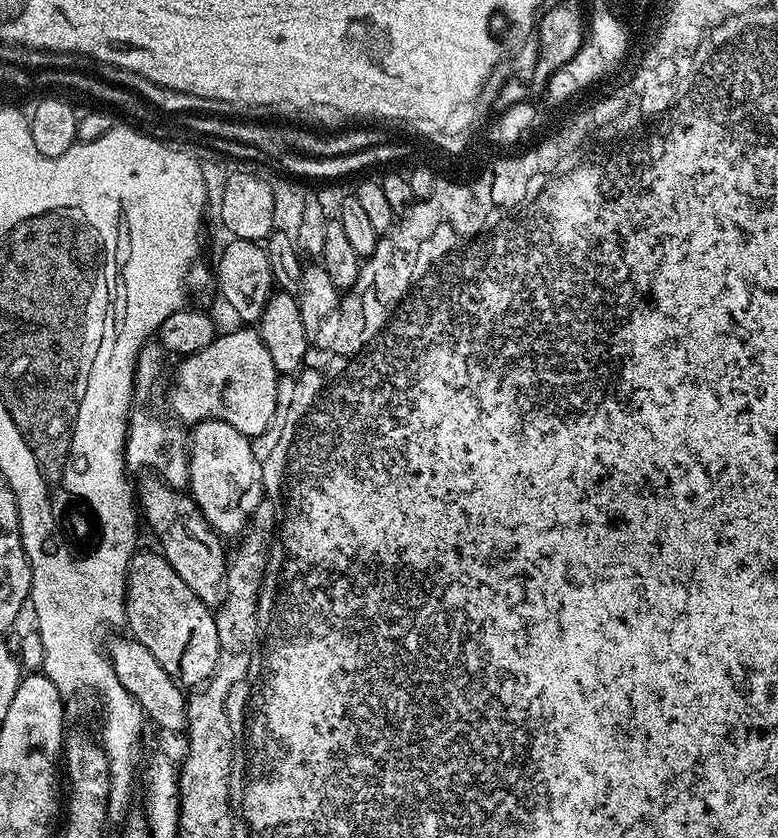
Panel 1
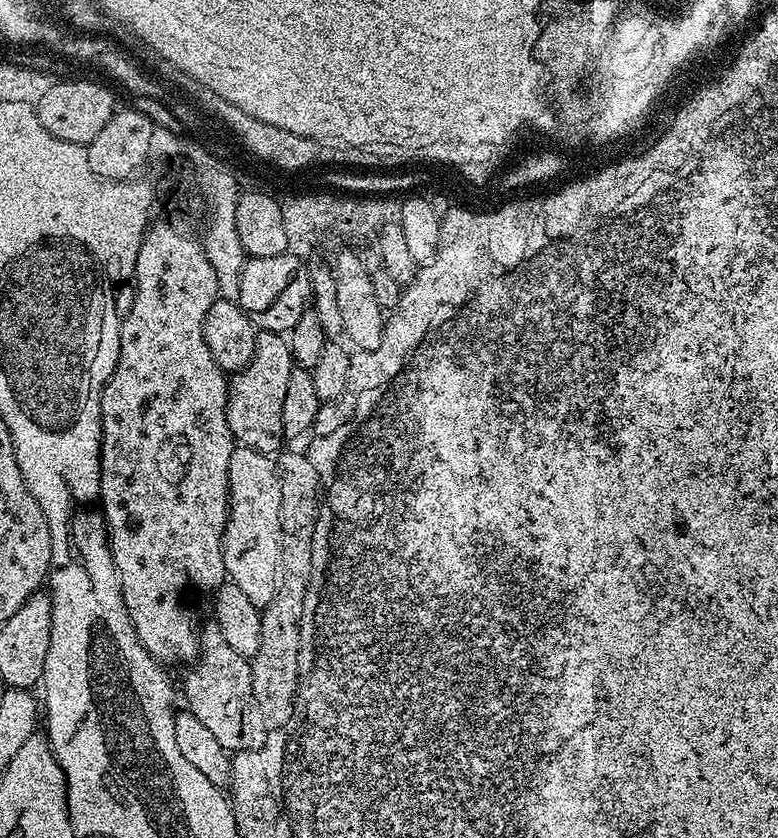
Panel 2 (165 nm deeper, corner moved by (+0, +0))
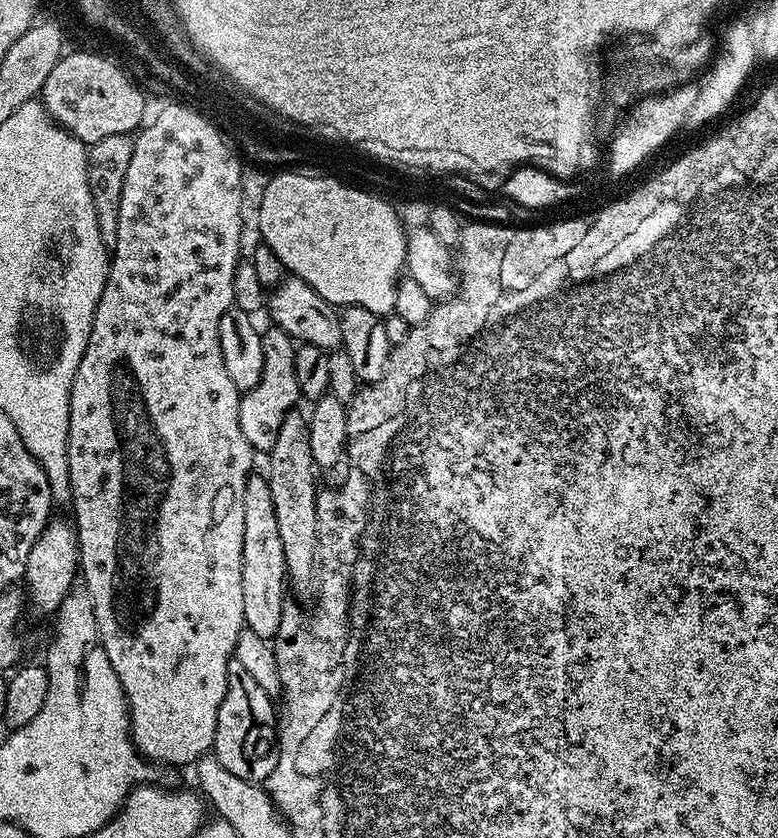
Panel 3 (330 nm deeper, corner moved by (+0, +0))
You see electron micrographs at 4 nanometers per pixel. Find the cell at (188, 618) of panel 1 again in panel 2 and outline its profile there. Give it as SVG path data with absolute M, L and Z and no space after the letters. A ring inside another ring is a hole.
M216 642L208 664L200 664L193 672L188 672L184 676L184 696L188 699L187 711L194 718L198 718L198 722L202 722L202 726L210 730L210 734L214 734L216 741L225 750L235 749L235 744L240 740L240 719L244 716L243 710L240 709L240 675L243 672L245 675L245 657L230 650L230 646L223 642Z

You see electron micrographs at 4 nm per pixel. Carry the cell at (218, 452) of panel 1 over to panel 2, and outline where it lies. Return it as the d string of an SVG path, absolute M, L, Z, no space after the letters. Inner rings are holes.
M233 447L228 455L228 516L218 545L227 579L257 606L273 603L278 587L280 490L278 472L265 453Z

